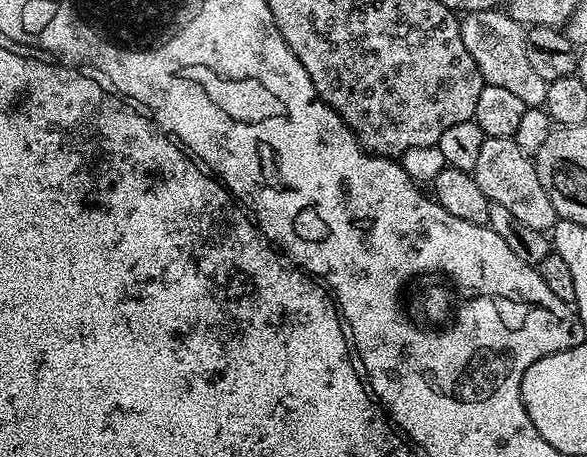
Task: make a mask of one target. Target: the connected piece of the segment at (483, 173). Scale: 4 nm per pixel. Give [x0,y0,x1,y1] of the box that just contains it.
[472,136,560,233]

